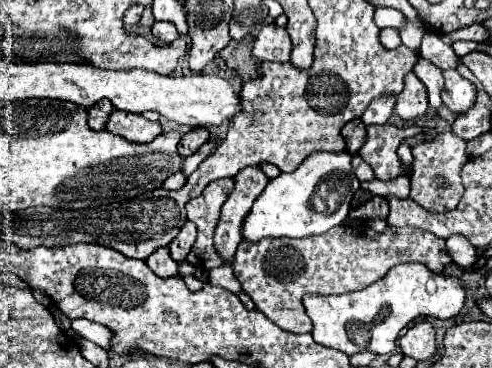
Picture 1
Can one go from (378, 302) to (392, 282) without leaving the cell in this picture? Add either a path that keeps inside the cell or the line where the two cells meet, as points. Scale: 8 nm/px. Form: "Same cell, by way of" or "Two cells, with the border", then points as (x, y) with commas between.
Same cell, by way of (390, 295)

